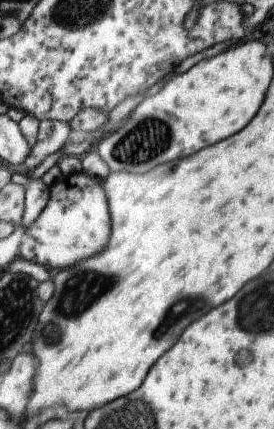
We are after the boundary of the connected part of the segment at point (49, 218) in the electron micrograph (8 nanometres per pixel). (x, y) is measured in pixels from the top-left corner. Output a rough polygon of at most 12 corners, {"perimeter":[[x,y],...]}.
{"perimeter":[[86,171],[50,186],[20,256],[56,273],[106,249],[112,216]]}

